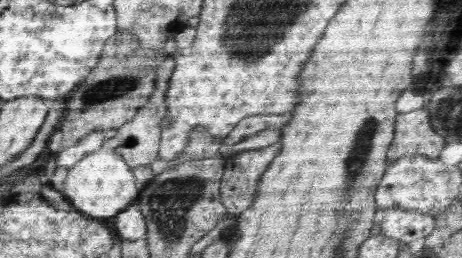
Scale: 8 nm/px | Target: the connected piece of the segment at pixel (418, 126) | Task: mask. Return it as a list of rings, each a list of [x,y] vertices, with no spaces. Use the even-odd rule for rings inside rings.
[[[414,110],[398,116],[396,136],[388,150],[388,160],[394,162],[404,154],[438,158],[442,148],[444,148],[444,137],[434,131],[428,118],[428,110]]]

